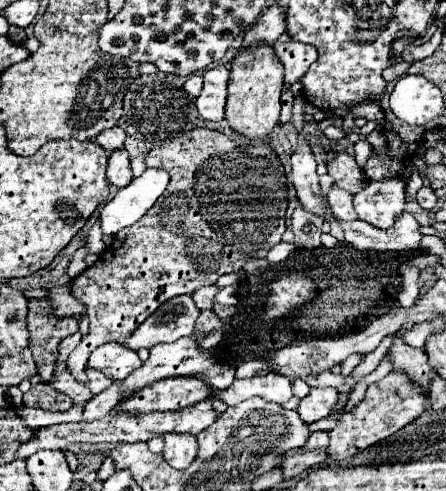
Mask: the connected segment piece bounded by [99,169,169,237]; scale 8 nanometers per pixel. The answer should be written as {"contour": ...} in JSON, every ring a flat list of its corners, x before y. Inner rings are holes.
{"contour":[[145,169,141,177,119,189,117,195,101,209,99,223,103,235,115,237,121,229,137,223,163,195,167,181,169,177,165,171]]}

